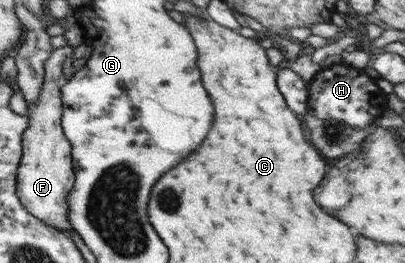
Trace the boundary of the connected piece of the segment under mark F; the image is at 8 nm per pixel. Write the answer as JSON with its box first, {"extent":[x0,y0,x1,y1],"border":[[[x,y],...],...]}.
{"extent":[17,46,75,237],"border":[[[64,46],[54,48],[45,61],[45,74],[40,96],[35,104],[27,106],[28,127],[22,136],[22,157],[17,169],[17,194],[22,205],[34,217],[44,223],[59,229],[68,237],[73,226],[68,221],[67,195],[74,187],[75,173],[71,158],[71,143],[66,139],[61,117],[63,103],[61,102],[61,85],[64,81],[62,67],[64,61],[72,58],[74,48]]]}

